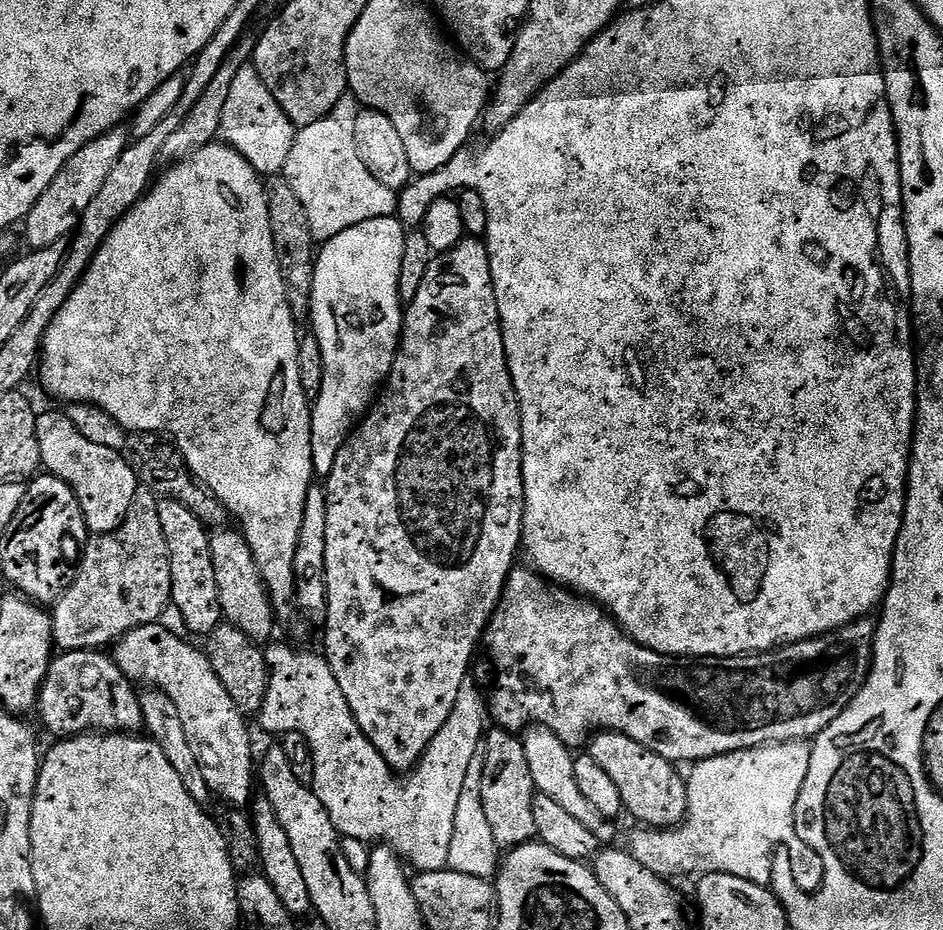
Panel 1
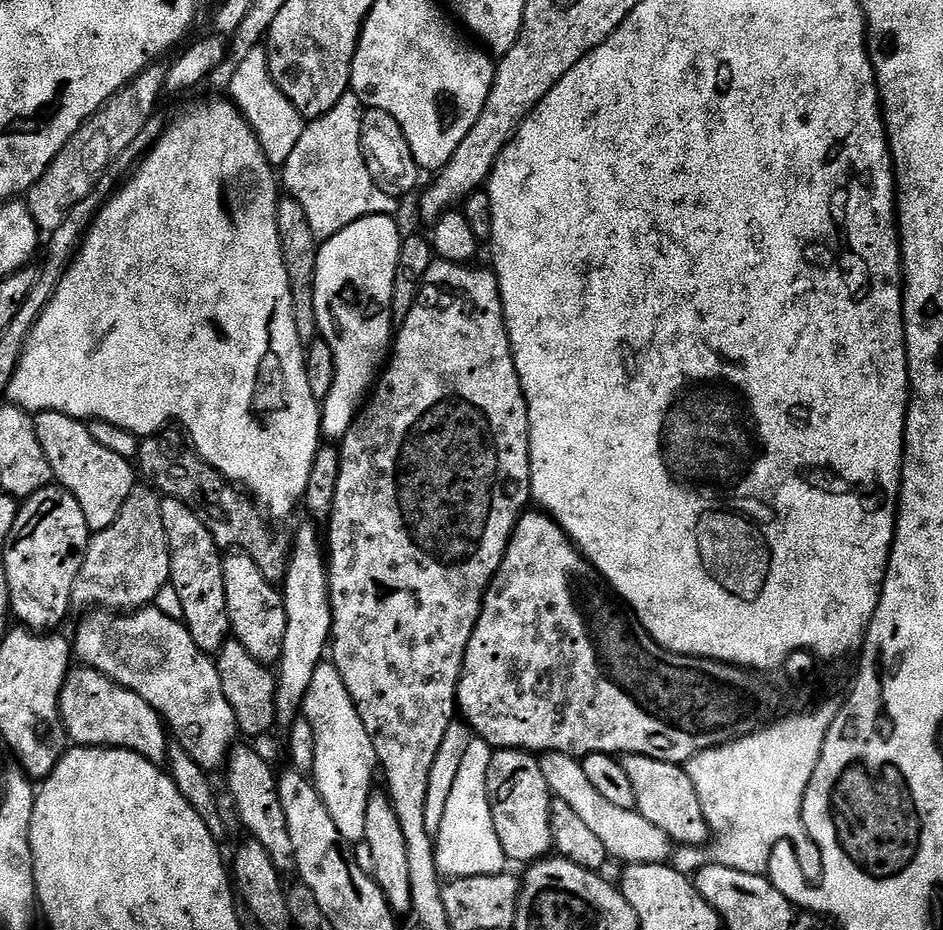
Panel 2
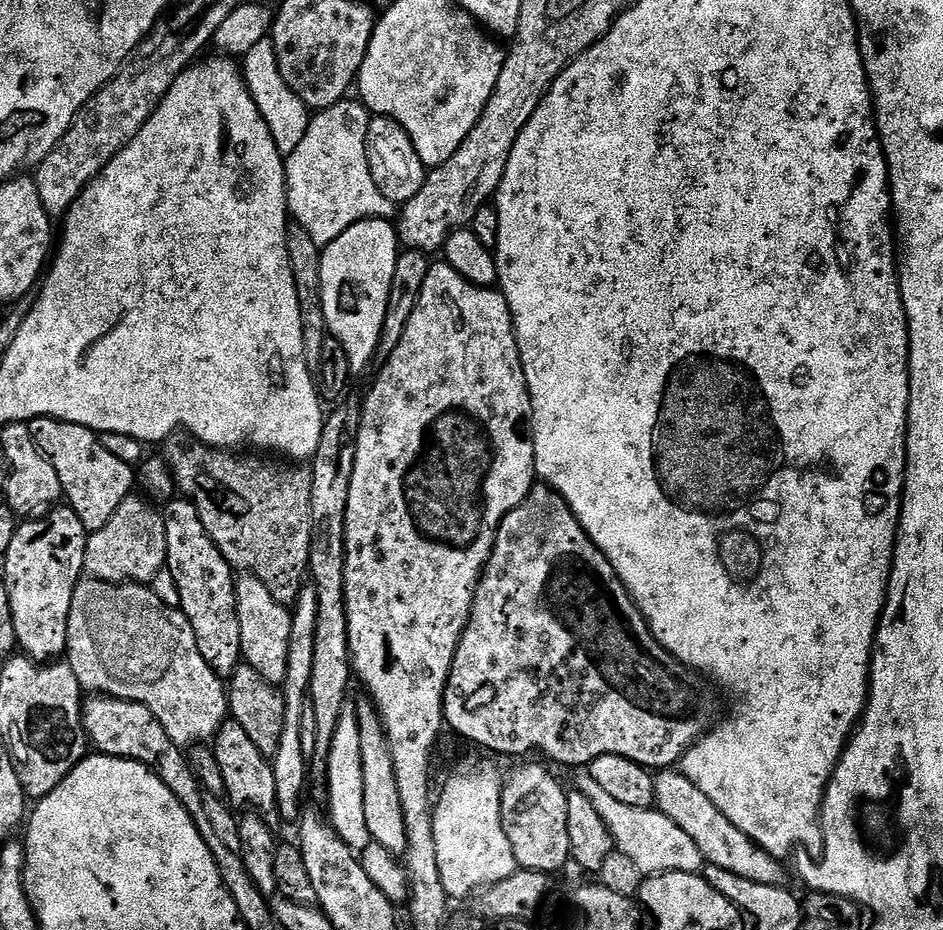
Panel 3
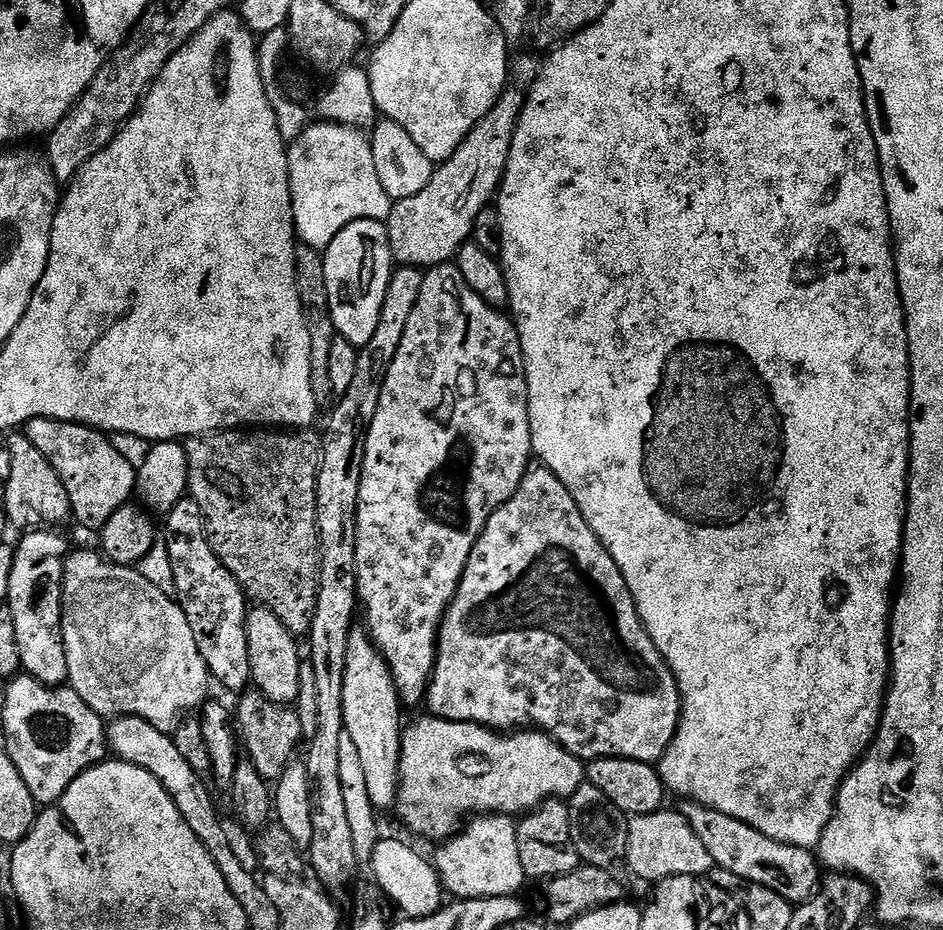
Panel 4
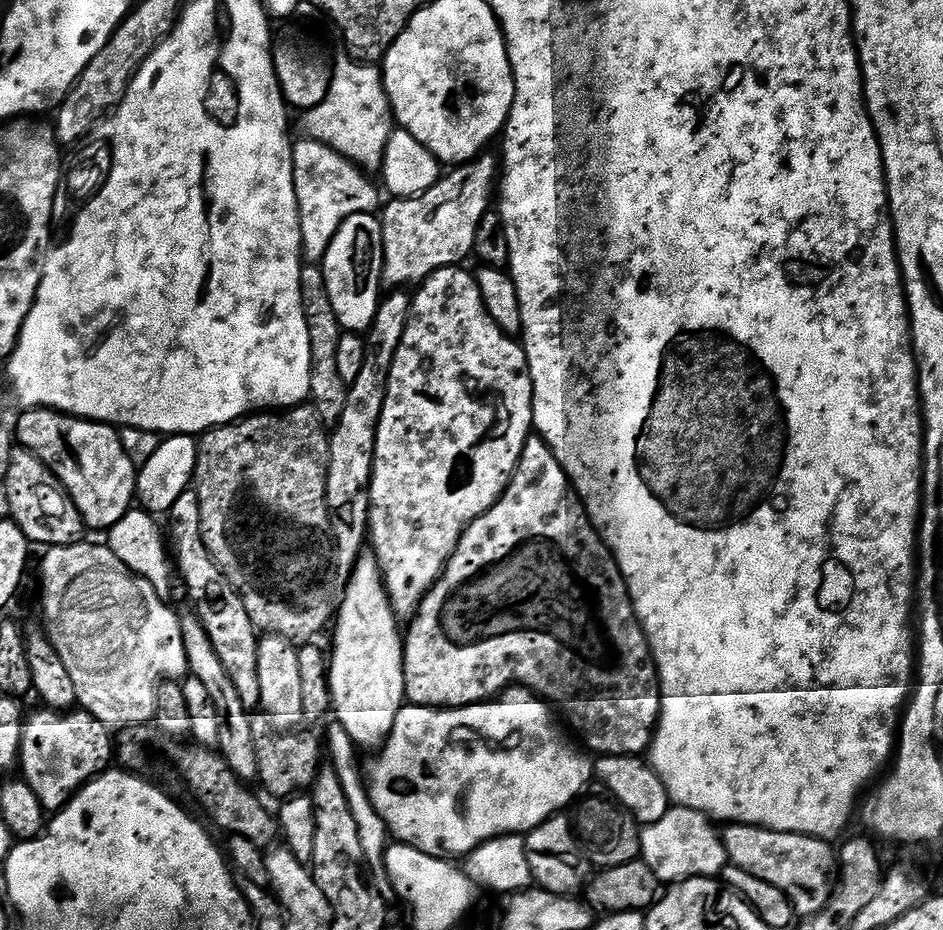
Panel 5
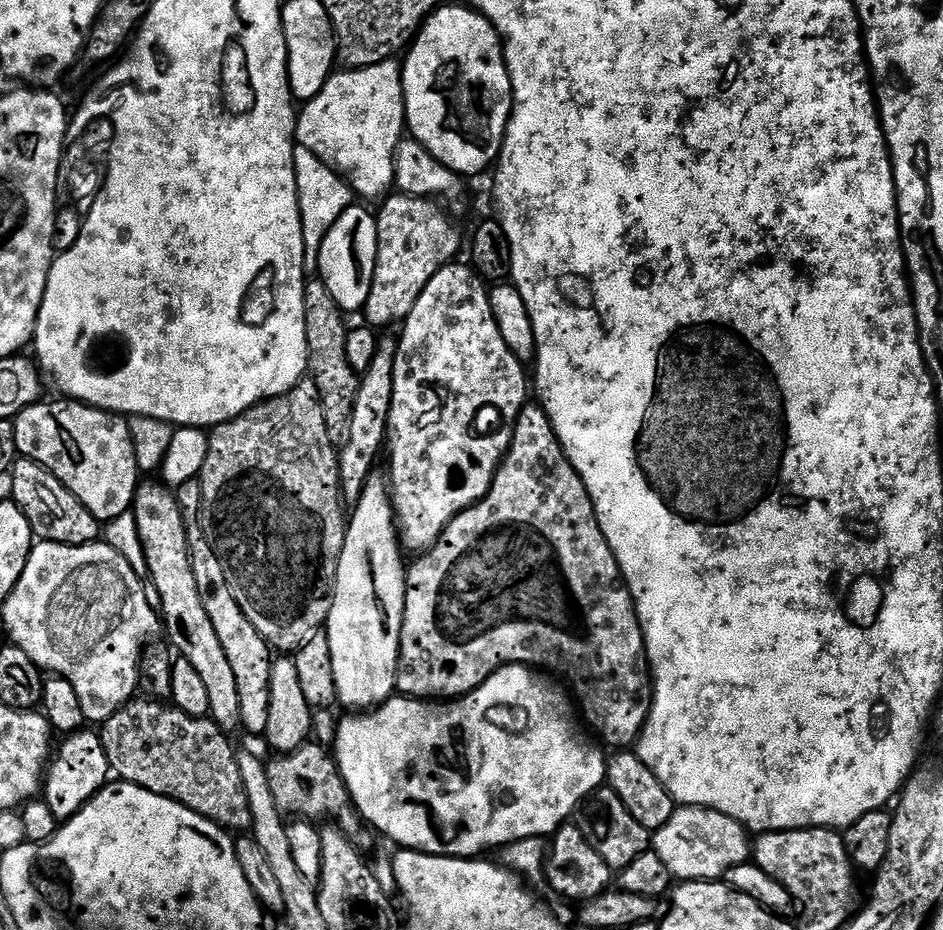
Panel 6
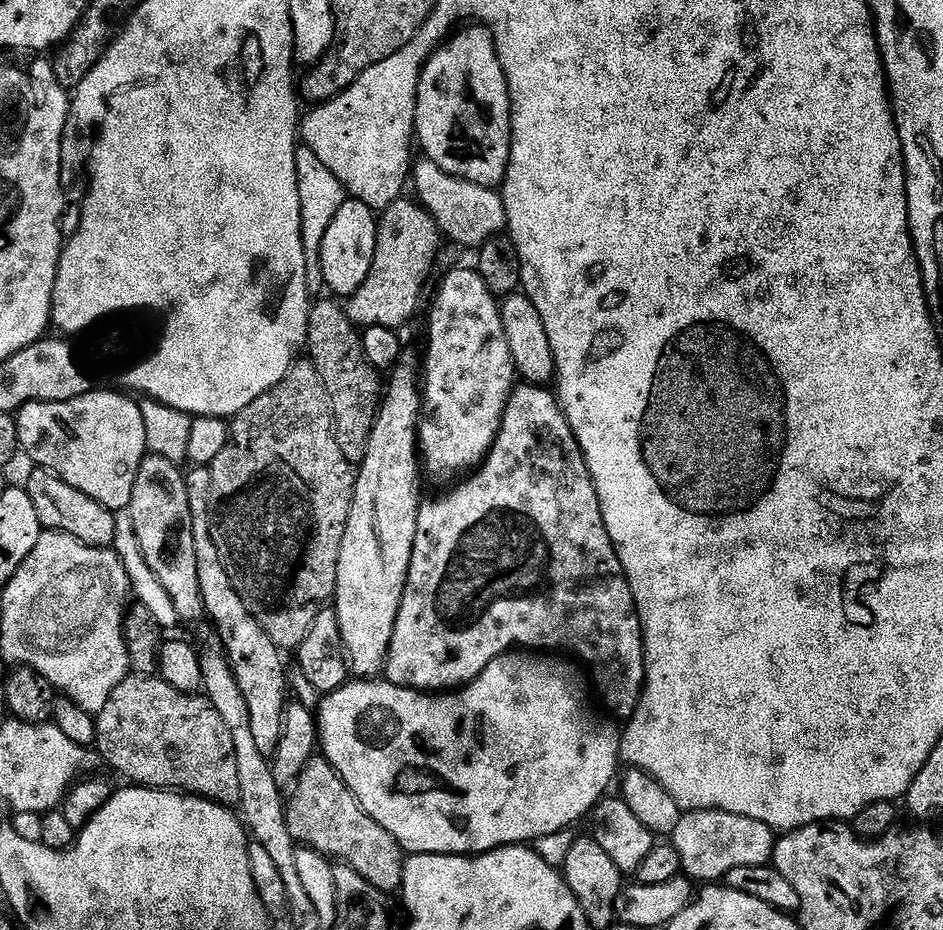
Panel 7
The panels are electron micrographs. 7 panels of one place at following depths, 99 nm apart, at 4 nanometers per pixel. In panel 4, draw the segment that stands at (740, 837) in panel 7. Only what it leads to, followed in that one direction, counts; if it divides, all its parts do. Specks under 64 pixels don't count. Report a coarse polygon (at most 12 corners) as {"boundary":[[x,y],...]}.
{"boundary":[[679,811],[628,820],[640,880],[704,878],[710,850]]}

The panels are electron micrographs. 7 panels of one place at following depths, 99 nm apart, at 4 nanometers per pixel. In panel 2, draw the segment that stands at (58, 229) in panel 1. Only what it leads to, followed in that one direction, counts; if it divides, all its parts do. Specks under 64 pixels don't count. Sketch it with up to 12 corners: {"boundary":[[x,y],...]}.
{"boundary":[[157,62],[74,134],[26,193],[50,234],[165,95]]}

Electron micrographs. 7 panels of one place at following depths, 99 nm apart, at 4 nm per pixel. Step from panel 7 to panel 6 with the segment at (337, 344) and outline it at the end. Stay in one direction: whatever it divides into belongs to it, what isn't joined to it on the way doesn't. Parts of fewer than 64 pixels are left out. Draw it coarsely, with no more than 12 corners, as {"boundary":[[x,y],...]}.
{"boundary":[[318,278],[304,286],[308,372],[328,432],[347,433],[360,376],[345,313]]}

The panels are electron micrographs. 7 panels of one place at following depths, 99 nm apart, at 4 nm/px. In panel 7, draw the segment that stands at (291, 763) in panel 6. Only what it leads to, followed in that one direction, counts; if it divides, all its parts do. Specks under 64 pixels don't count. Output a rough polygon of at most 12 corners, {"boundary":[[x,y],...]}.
{"boundary":[[323,754],[286,800],[297,845],[399,893],[406,853]]}

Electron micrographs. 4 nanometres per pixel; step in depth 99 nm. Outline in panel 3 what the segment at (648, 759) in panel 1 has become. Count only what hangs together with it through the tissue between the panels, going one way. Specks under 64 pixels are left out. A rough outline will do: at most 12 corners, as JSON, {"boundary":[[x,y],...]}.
{"boundary":[[660,770],[655,807],[708,864],[783,885],[756,845],[680,770]]}

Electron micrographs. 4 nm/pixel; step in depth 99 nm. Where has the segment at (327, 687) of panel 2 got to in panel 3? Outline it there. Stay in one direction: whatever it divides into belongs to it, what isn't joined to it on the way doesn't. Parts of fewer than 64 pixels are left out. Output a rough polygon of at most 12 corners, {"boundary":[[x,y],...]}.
{"boundary":[[355,711],[341,712],[328,755],[326,816],[352,852],[370,837],[362,811]]}

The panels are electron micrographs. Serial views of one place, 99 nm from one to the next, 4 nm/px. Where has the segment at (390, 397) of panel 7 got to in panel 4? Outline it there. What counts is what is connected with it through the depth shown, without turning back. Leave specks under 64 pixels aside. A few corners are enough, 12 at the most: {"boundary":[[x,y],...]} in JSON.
{"boundary":[[353,627],[344,730],[373,809],[400,785],[402,701],[388,663]]}

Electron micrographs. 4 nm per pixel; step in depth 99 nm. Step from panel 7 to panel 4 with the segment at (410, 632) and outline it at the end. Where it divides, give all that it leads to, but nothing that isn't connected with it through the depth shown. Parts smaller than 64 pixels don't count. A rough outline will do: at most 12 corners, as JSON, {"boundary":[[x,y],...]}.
{"boundary":[[549,468],[486,522],[426,708],[655,765],[674,674]]}

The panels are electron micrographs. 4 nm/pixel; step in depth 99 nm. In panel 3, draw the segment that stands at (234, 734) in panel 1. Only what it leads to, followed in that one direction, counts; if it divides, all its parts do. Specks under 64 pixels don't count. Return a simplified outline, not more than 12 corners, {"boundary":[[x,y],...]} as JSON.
{"boundary":[[80,579],[66,662],[146,706],[182,750],[229,719],[225,681],[148,584]]}

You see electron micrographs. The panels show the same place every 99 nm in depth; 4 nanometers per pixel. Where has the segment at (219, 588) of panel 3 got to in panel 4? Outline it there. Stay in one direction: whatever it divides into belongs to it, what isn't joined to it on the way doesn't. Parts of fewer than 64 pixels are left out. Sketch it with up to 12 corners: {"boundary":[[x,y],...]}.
{"boundary":[[202,506],[163,517],[174,597],[209,677],[252,684],[244,589],[214,554]]}

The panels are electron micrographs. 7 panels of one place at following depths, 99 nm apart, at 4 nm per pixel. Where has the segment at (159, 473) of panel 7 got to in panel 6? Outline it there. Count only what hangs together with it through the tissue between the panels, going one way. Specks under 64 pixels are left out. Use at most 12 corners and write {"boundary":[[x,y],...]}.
{"boundary":[[147,480],[130,515],[167,643],[211,719],[239,733],[238,685],[202,606],[176,492]]}

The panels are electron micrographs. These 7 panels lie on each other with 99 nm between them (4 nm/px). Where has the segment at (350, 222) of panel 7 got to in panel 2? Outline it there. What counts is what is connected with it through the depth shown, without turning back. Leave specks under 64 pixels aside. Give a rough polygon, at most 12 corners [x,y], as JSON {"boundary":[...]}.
{"boundary":[[364,216],[318,248],[334,353],[320,430],[343,440],[392,351],[402,239]]}

